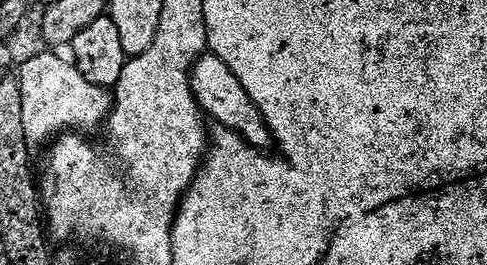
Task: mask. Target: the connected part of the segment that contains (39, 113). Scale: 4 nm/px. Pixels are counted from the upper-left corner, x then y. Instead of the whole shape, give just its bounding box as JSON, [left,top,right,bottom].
[19,52,113,144]

